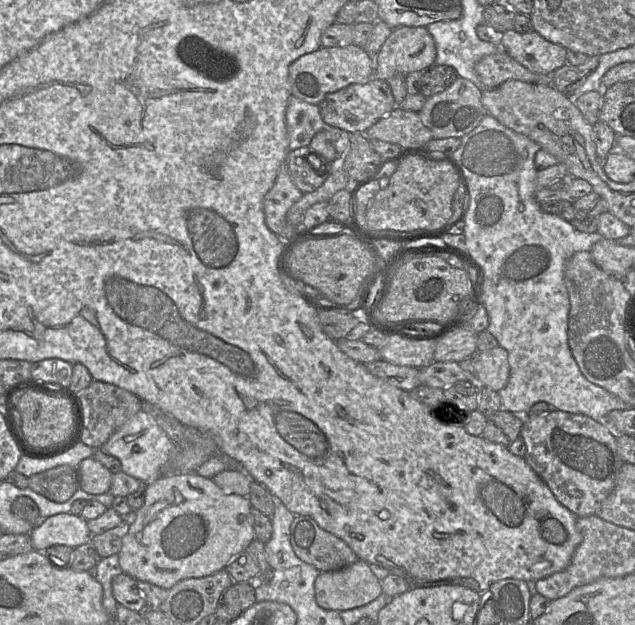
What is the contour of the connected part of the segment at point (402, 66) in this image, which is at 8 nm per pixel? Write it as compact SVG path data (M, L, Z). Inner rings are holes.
M426 27L394 28L374 57L374 78L388 81L396 75L424 71L435 64L436 55L435 41Z

